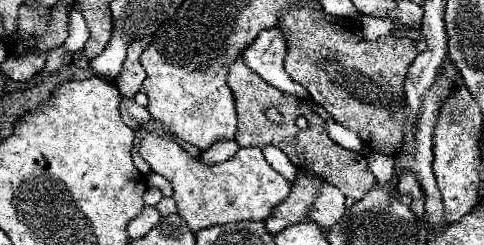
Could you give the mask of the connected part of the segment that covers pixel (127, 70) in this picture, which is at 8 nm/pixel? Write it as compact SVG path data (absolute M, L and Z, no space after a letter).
M134 40L134 44L128 46L128 56L124 60L124 66L122 66L122 72L116 80L116 86L120 90L122 96L126 98L134 98L134 94L140 90L144 78L146 78L146 72L144 68L140 66L140 54L142 54L142 42L140 40Z

